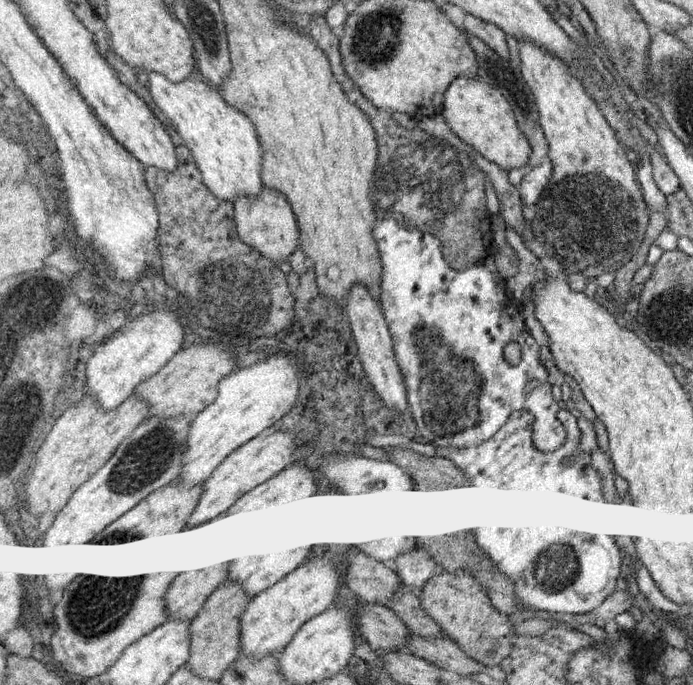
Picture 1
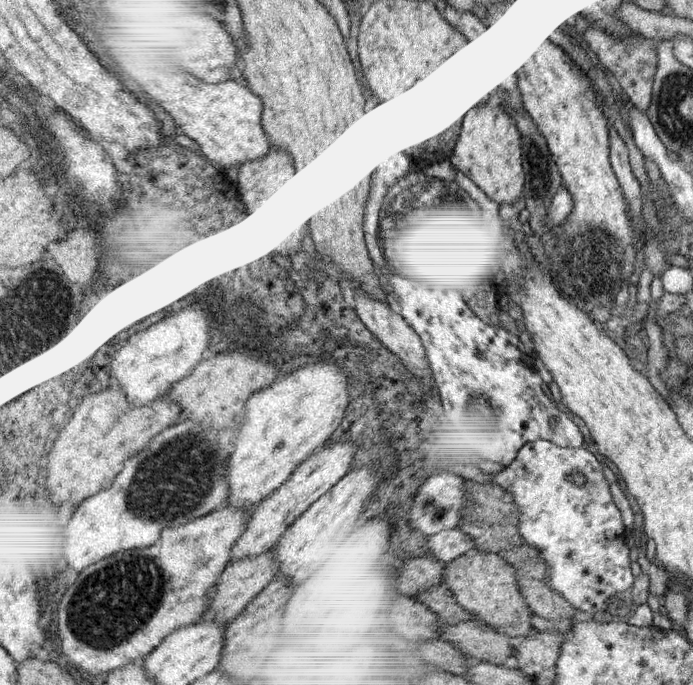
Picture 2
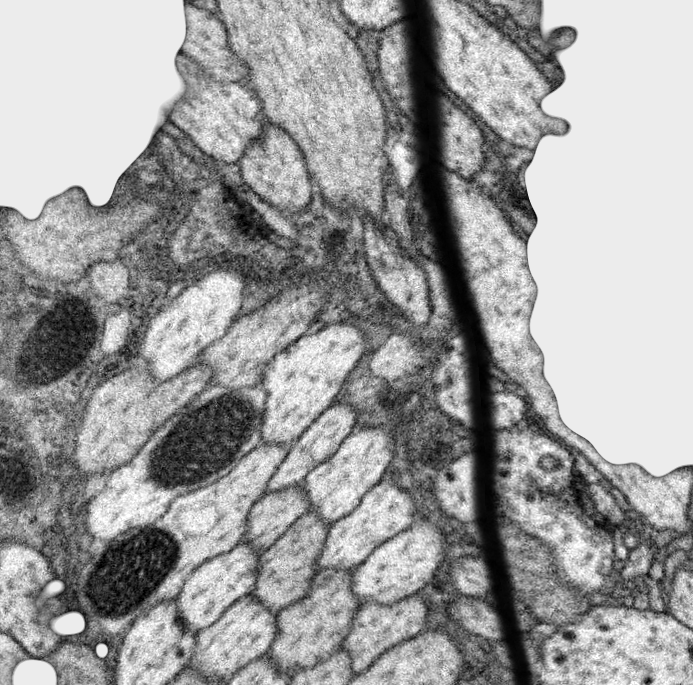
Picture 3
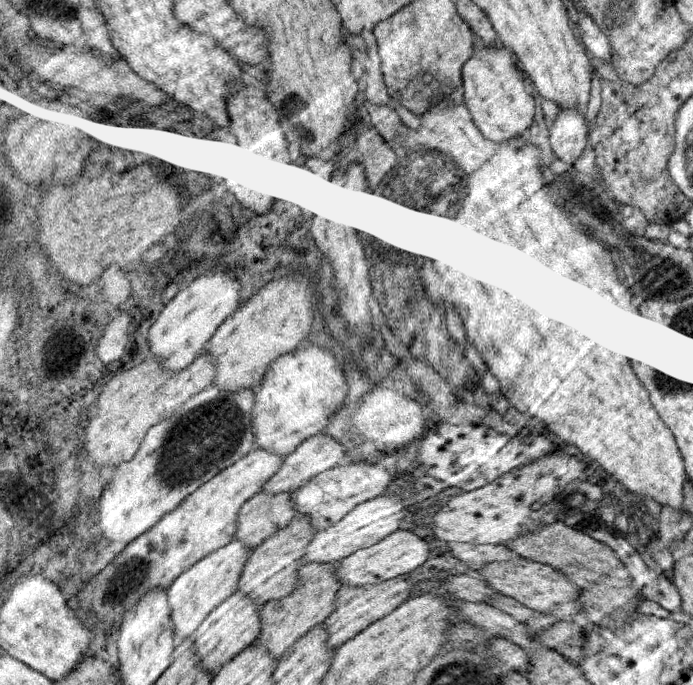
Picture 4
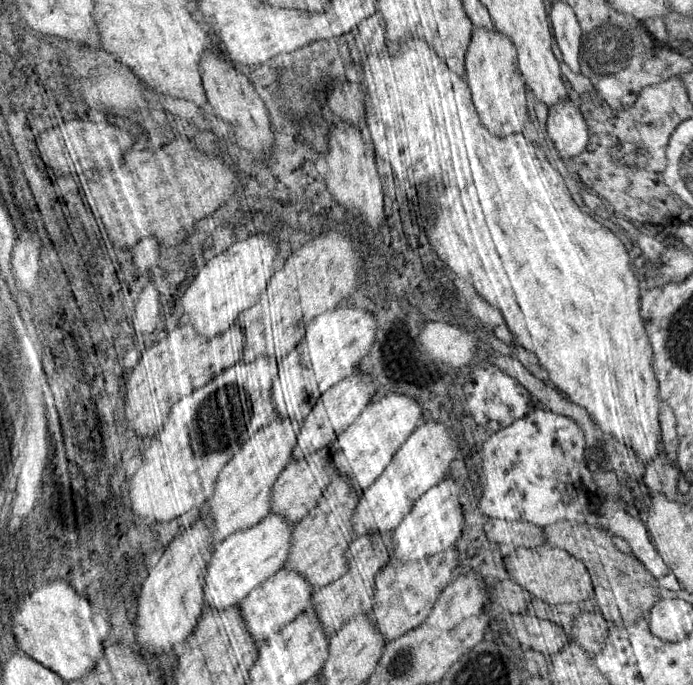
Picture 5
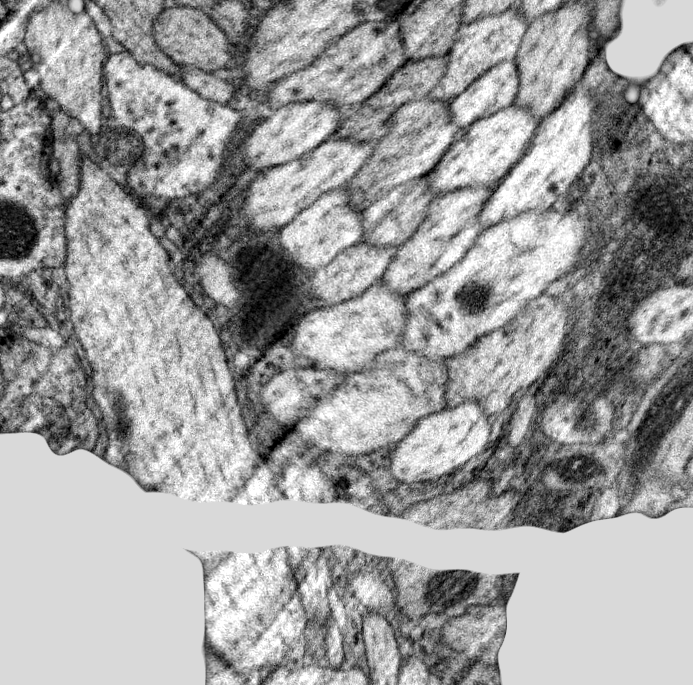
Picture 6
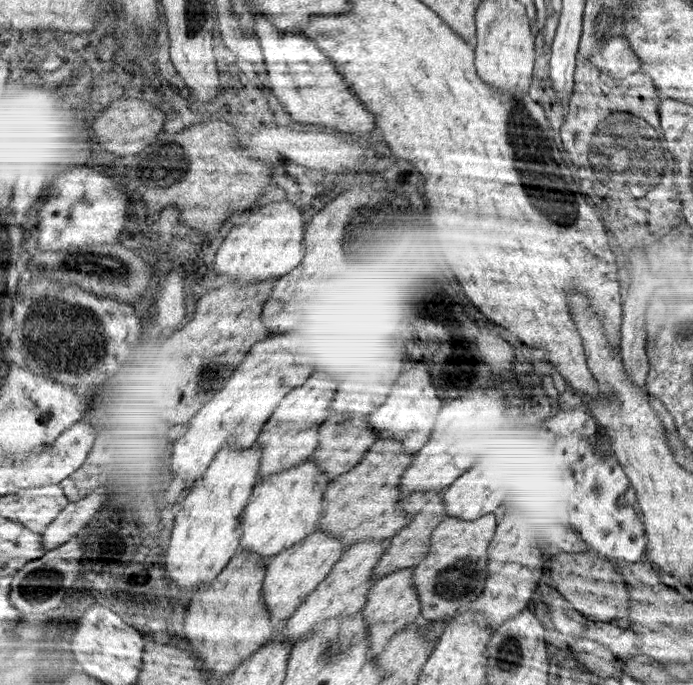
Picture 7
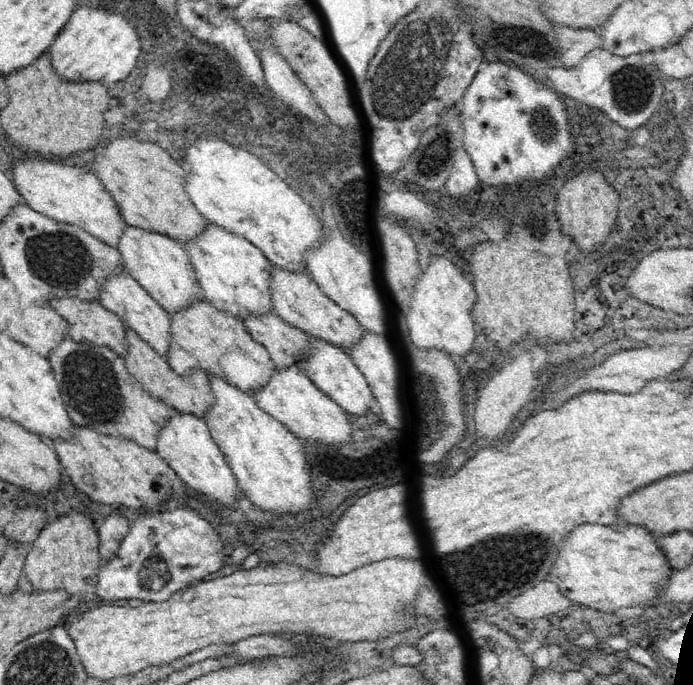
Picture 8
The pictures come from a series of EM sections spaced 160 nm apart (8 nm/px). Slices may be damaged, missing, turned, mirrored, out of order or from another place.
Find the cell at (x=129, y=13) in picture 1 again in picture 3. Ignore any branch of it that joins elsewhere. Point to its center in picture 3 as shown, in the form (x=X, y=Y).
(x=194, y=30)

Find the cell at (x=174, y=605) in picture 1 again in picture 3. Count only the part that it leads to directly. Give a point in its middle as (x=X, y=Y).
(x=277, y=512)

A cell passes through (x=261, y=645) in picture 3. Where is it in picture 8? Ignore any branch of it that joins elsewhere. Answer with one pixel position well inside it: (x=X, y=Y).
(x=157, y=264)

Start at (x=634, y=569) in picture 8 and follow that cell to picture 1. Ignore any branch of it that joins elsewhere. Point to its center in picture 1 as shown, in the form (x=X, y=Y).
(x=484, y=118)

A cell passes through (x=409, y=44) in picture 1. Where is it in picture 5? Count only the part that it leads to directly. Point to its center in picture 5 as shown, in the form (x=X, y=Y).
(x=435, y=9)

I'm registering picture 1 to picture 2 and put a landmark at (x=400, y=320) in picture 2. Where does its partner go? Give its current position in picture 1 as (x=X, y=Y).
(x=381, y=289)

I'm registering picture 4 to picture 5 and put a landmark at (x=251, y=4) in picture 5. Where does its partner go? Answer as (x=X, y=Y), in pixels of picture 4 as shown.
(x=268, y=5)

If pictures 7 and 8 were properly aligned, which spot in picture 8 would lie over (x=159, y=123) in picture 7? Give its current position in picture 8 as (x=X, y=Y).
(x=580, y=221)

